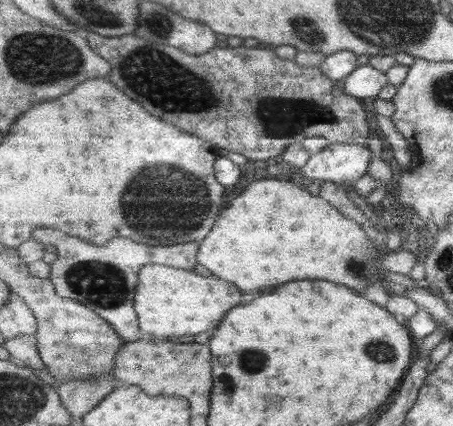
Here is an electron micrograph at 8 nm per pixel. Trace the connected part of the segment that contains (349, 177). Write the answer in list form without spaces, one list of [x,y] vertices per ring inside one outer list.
[[[328,144],[317,154],[310,156],[309,162],[297,171],[299,176],[313,182],[334,182],[348,186],[368,174],[370,149],[367,145]]]

